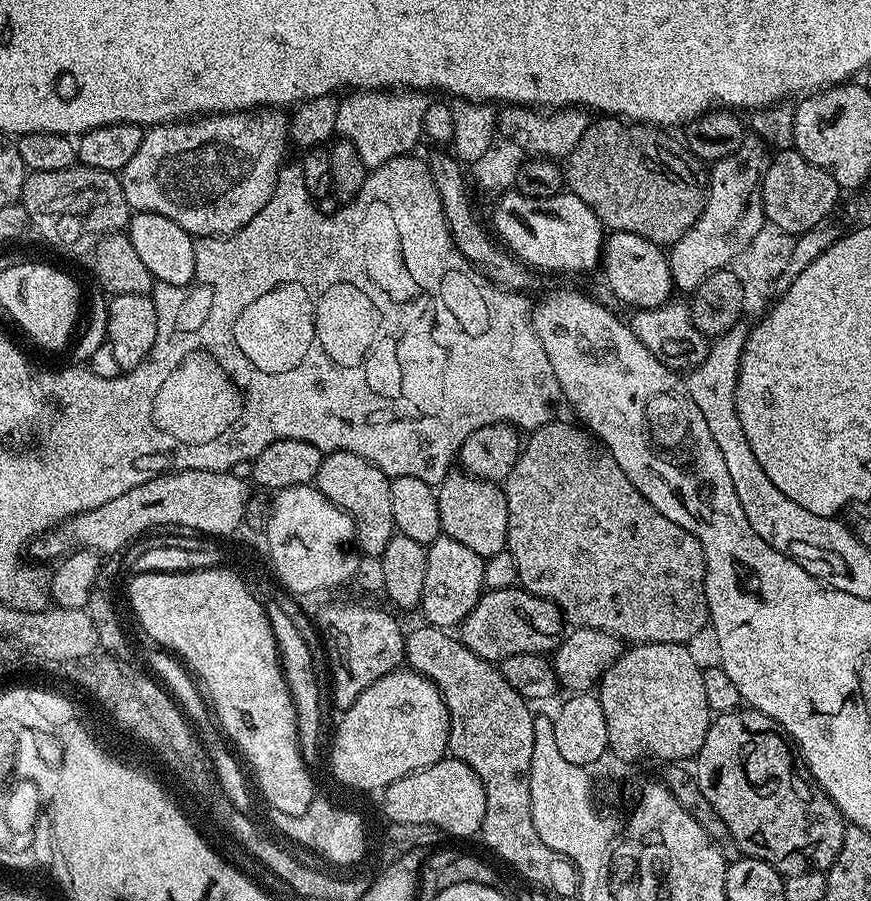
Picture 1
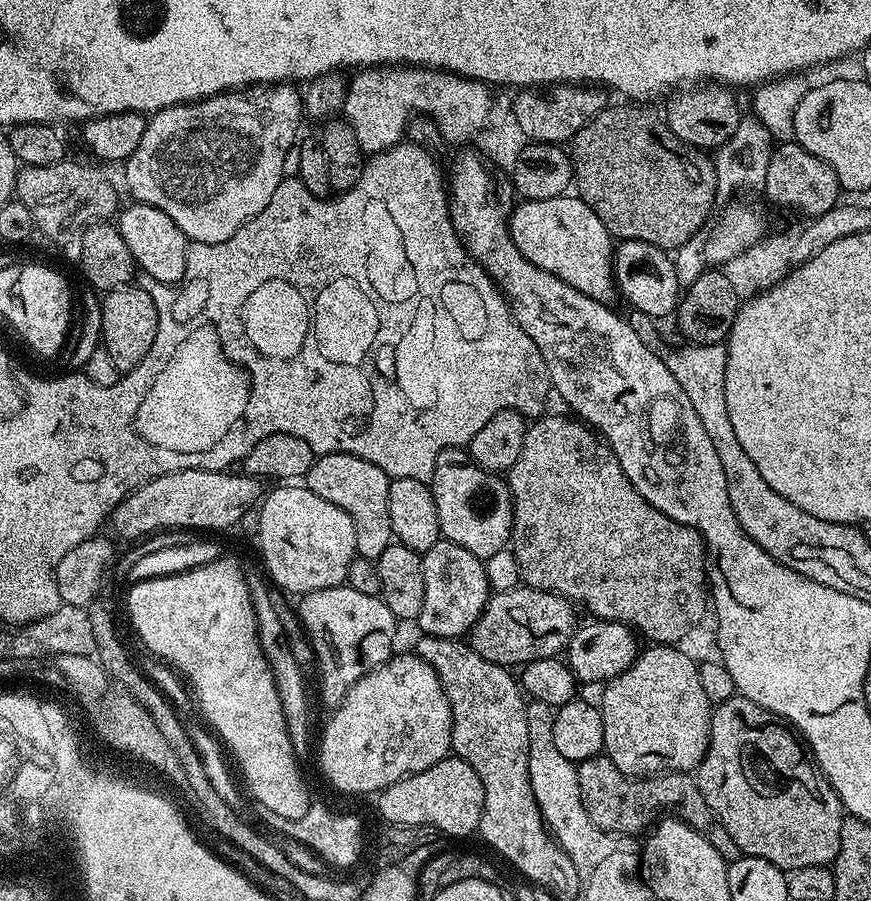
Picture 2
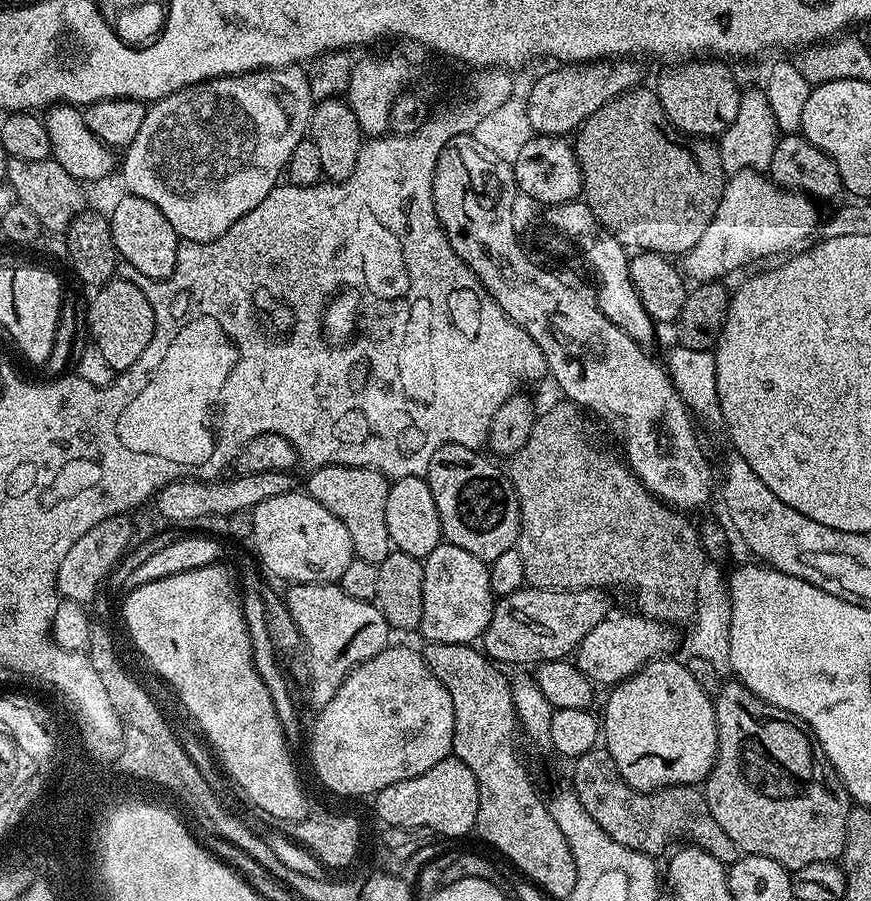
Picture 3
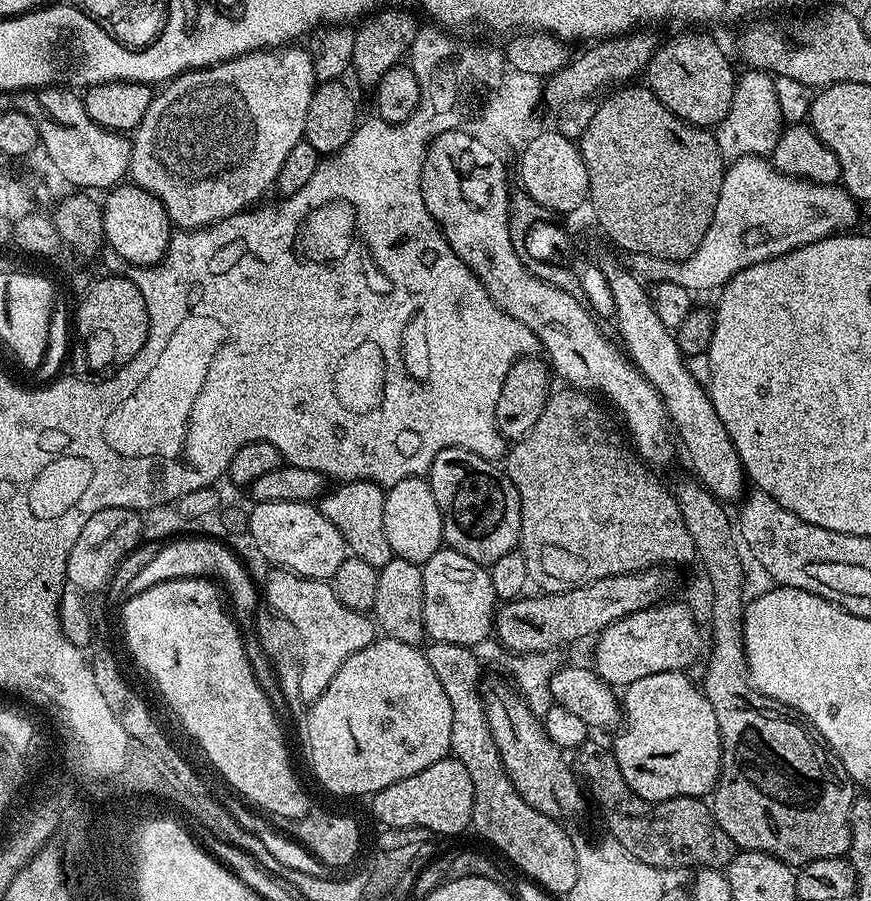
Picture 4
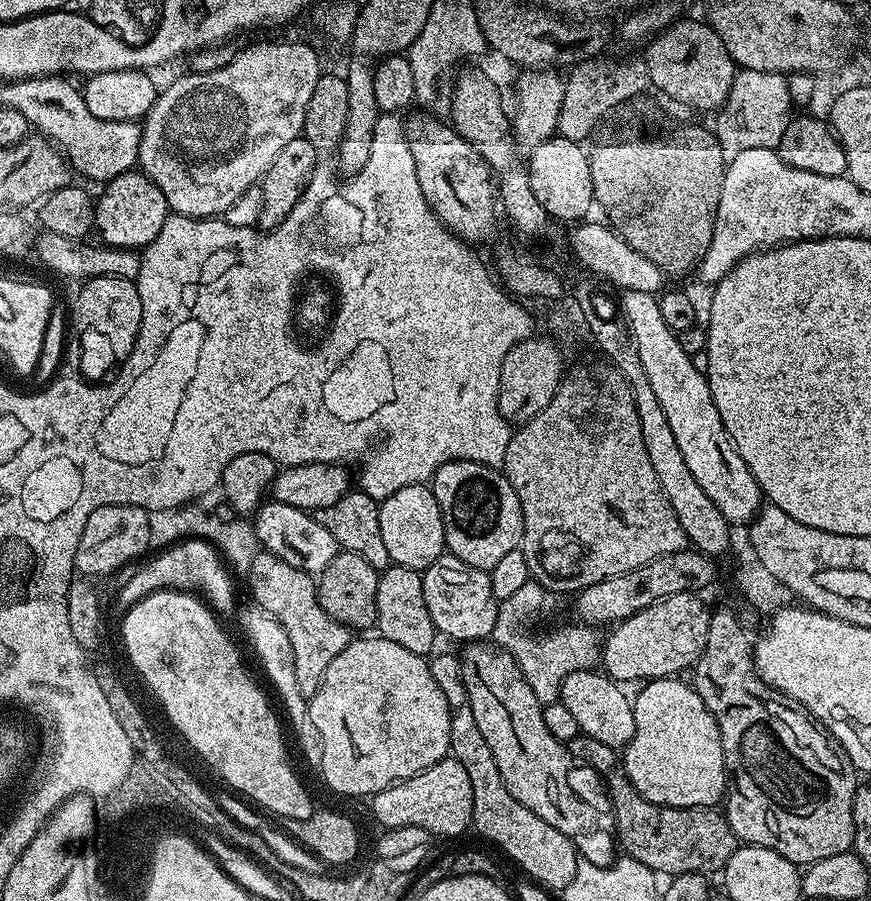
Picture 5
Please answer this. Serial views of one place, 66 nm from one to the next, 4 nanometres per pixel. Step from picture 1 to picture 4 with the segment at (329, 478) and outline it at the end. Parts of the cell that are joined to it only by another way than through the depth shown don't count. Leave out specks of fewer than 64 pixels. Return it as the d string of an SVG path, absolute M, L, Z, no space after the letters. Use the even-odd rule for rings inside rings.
M346 480L329 487L318 501L318 507L334 526L338 526L338 534L348 544L349 553L362 562L370 562L370 566L379 570L386 562L393 560L390 542L386 538L382 510L384 509L385 489L375 484L373 480Z

